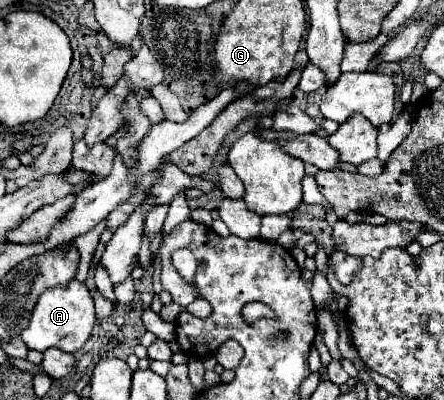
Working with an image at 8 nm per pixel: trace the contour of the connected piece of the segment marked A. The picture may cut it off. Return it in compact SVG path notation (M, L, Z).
M73 279L73 281L69 281L69 285L65 289L63 287L47 289L39 297L39 301L33 309L29 327L21 333L21 337L29 349L45 351L49 347L57 347L61 351L75 353L87 343L95 323L97 323L97 317L95 317L95 307L93 307L89 289L85 287L85 283Z

